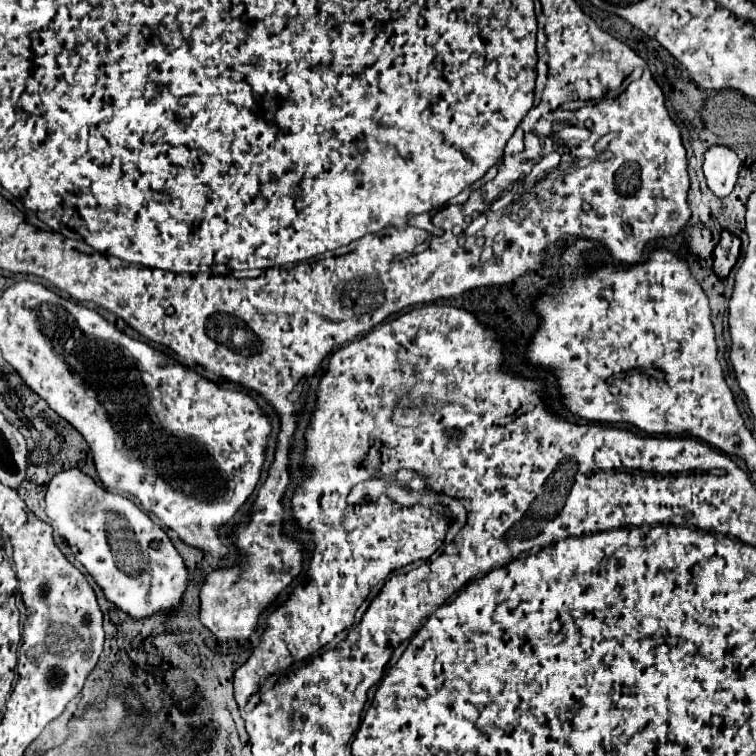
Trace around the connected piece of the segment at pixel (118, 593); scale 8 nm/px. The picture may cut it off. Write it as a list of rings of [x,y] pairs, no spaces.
[[[67,469],[57,473],[49,481],[43,509],[45,515],[51,519],[53,533],[67,541],[73,557],[87,569],[87,573],[103,589],[105,597],[111,603],[115,603],[121,611],[129,613],[135,619],[141,619],[159,609],[169,611],[173,607],[179,607],[183,589],[187,587],[185,563],[181,555],[175,551],[167,533],[159,525],[155,525],[131,499],[119,493],[109,493],[79,469]]]

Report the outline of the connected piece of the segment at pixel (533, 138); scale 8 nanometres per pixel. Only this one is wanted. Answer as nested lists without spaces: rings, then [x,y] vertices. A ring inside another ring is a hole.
[[[532,130],[524,134],[524,150],[523,154],[525,155],[526,160],[536,161],[541,157],[542,152],[542,143],[538,136],[537,130]]]

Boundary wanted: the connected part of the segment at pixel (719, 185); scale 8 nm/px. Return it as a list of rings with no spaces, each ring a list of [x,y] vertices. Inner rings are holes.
[[[713,145],[703,153],[703,173],[707,179],[709,189],[717,197],[727,197],[735,183],[739,173],[739,157],[733,149],[723,145]]]

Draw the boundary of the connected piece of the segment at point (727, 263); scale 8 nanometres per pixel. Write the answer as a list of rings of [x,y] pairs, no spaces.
[[[723,229],[721,239],[713,251],[713,271],[717,273],[717,277],[725,279],[729,275],[731,267],[735,265],[735,261],[739,257],[739,247],[741,247],[741,239]]]

